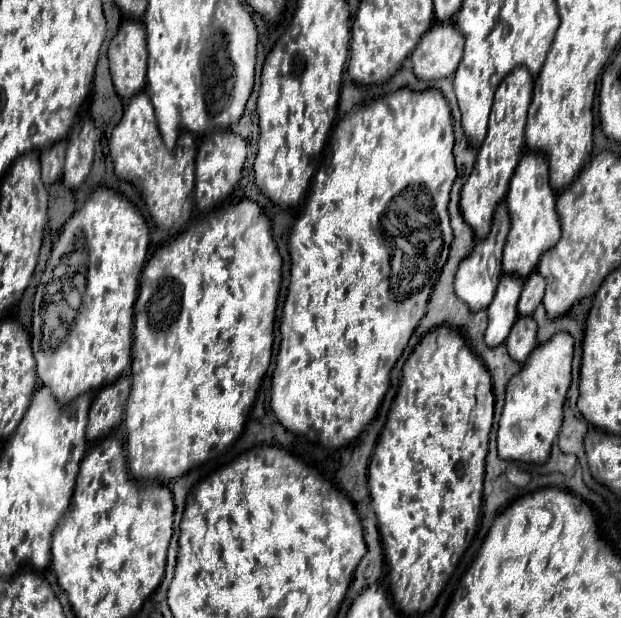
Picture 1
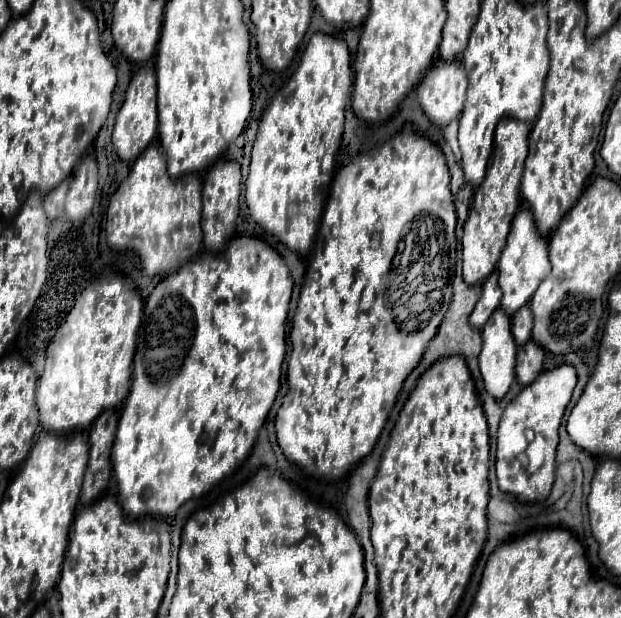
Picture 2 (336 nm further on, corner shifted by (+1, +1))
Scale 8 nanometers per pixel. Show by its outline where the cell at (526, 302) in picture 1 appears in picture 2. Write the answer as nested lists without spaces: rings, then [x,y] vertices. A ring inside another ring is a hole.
[[[525,304],[523,308],[519,308],[513,318],[511,318],[511,332],[515,342],[521,346],[531,338],[531,330],[533,330],[533,314],[529,304]]]

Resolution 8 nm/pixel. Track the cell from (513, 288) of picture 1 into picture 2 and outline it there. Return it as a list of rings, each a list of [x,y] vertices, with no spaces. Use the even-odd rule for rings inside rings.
[[[497,308],[483,326],[483,348],[479,368],[487,392],[493,398],[503,398],[515,380],[515,338],[511,338],[511,318]]]

